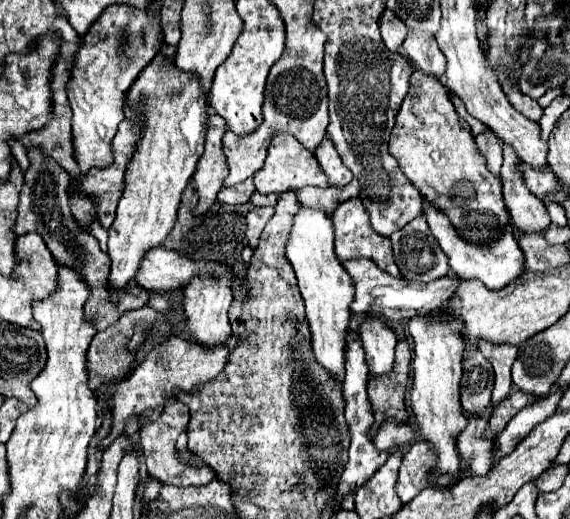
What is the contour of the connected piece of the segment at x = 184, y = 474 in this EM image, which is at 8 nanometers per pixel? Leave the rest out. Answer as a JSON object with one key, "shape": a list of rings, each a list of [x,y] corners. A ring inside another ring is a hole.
{"shape":[[[168,399],[160,417],[156,421],[140,421],[140,447],[142,447],[142,457],[146,461],[146,471],[150,479],[156,479],[160,483],[168,485],[196,485],[196,483],[210,483],[214,479],[212,469],[192,469],[188,465],[182,465],[176,459],[176,439],[182,431],[186,431],[190,419],[190,411],[186,405],[182,405],[176,399]]]}

